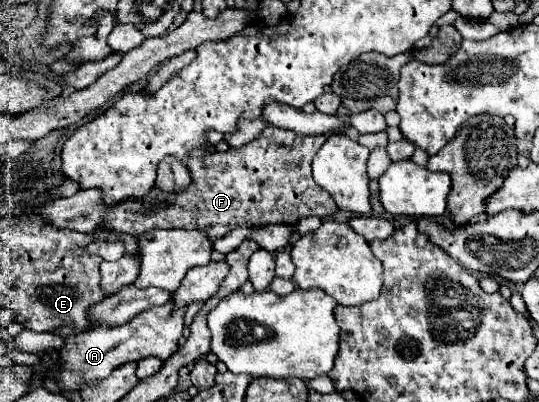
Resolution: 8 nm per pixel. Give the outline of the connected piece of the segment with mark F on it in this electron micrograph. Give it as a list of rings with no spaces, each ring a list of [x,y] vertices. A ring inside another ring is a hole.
[[[276,126],[264,128],[258,138],[248,142],[242,148],[230,148],[226,152],[214,152],[206,156],[196,156],[188,158],[186,166],[190,170],[192,182],[188,188],[178,190],[178,192],[164,192],[158,188],[152,188],[144,198],[130,198],[128,202],[120,202],[120,206],[112,206],[112,210],[104,210],[100,206],[100,190],[88,188],[80,190],[72,198],[58,198],[52,202],[44,202],[38,210],[32,210],[44,218],[50,220],[52,226],[58,228],[70,228],[76,232],[92,232],[96,226],[112,226],[112,230],[128,232],[128,234],[144,234],[154,228],[184,228],[184,230],[206,230],[210,240],[218,240],[224,234],[228,234],[234,228],[240,226],[268,226],[268,224],[290,224],[294,226],[300,218],[306,216],[330,216],[338,210],[336,202],[332,202],[332,196],[326,190],[320,190],[316,182],[312,180],[312,158],[324,144],[326,136],[316,134],[316,136],[304,136],[296,134],[290,130],[280,130]]]

